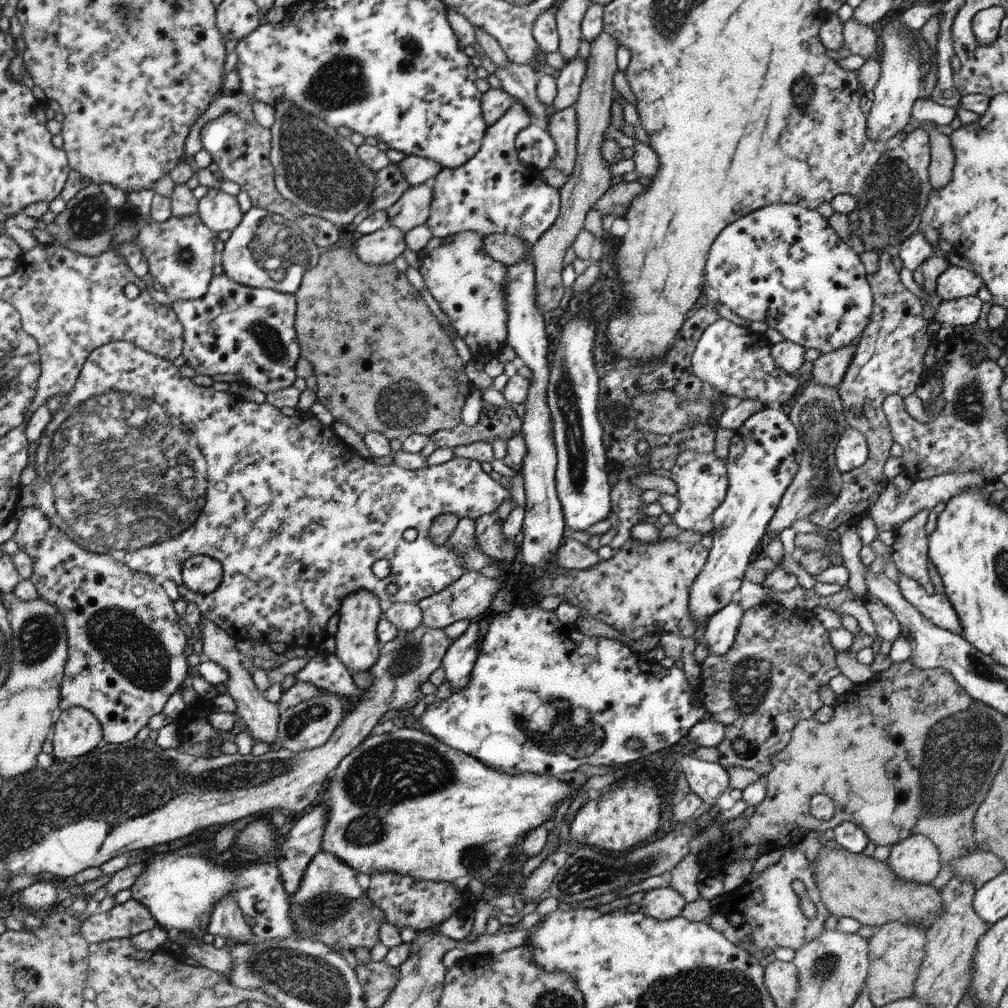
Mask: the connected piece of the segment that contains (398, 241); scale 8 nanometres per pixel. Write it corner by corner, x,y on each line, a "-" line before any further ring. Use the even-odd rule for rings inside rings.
386,224
376,232
362,235
353,250
366,264
385,265
392,263
407,249
404,236
399,228

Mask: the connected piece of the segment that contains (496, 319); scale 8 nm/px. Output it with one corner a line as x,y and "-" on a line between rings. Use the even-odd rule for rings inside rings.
474,231
461,232
443,239
443,245
433,249
427,255
421,255
422,266
419,268
424,284
430,290
444,314
448,316
450,324
456,334
466,342
475,358
484,354
490,348
492,354
498,354
507,342
507,322
509,319
505,301
505,281
507,267
494,260
484,250
484,237

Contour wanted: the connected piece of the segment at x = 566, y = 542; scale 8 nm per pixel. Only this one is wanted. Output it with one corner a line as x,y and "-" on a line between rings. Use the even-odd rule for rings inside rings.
564,537
562,542
556,553
558,567
584,570
601,561
596,551
578,540

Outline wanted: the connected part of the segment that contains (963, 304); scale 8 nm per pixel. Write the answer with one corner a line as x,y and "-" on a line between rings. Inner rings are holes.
976,295
942,300
934,318
942,327
944,324
966,326
976,323
980,316
982,303

